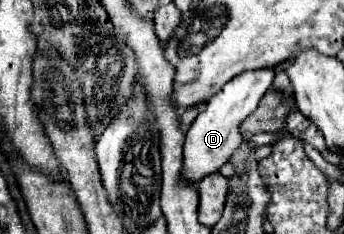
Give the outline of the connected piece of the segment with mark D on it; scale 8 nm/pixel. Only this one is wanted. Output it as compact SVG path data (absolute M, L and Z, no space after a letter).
M273 68L243 72L231 78L223 86L223 90L219 90L215 96L211 96L205 102L203 112L199 112L199 116L187 130L185 148L183 148L183 178L185 180L191 180L191 182L201 180L203 176L219 170L235 154L235 150L245 142L245 138L239 134L239 126L257 108L261 96L271 88L273 78L275 78Z

